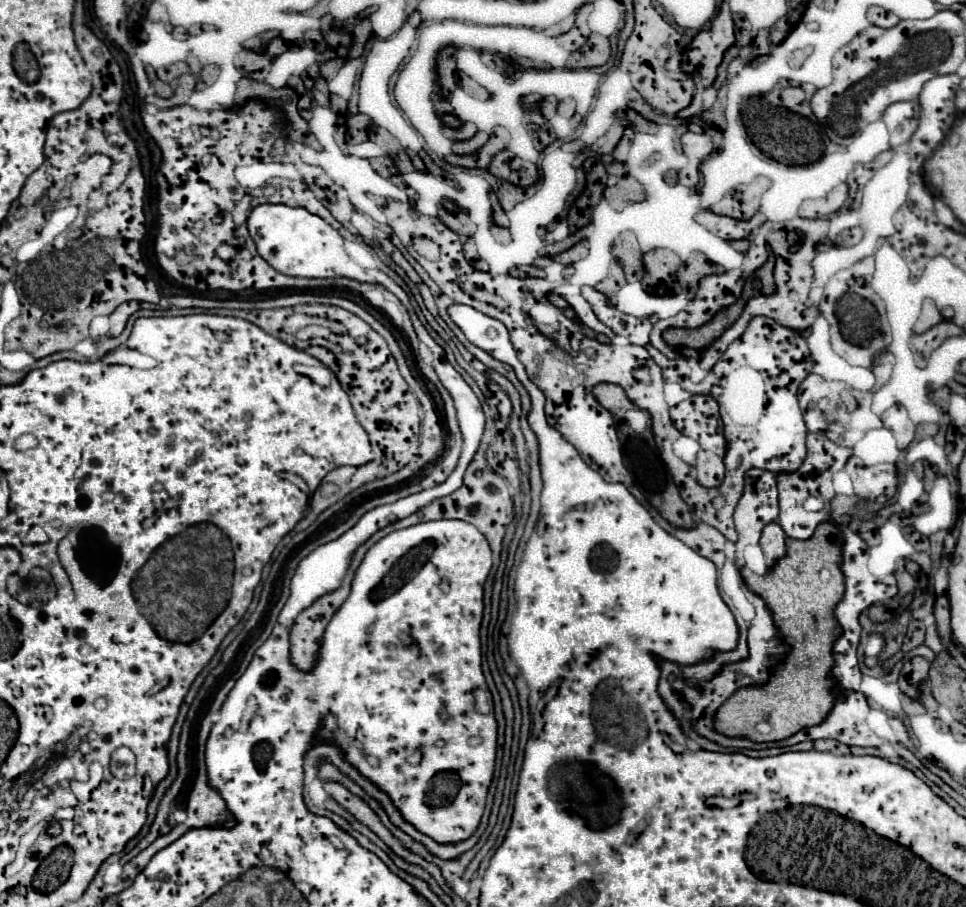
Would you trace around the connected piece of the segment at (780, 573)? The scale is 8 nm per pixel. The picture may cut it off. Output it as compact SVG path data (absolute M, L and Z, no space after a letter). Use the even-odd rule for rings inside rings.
M824 522L808 540L788 538L786 556L764 576L756 576L752 570L742 568L748 588L766 600L770 612L774 614L774 622L784 640L792 646L792 652L786 662L776 666L766 686L740 688L718 708L714 716L716 732L730 738L748 738L752 742L776 742L826 720L840 698L840 690L836 688L830 672L834 666L832 646L842 634L834 616L834 608L844 596L844 574L840 570L842 546L842 530L832 522ZM760 722L770 724L768 734L760 734L756 730Z

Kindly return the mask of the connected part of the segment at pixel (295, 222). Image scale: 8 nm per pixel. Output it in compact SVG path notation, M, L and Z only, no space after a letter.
M262 204L256 206L248 218L248 230L252 240L256 242L258 254L278 272L286 276L304 276L304 278L350 278L356 282L376 282L364 268L352 262L344 250L344 238L320 216L310 214L306 208L292 208L286 204Z

